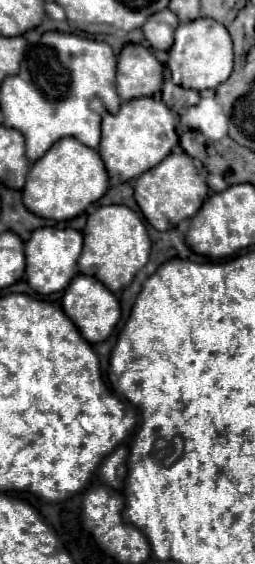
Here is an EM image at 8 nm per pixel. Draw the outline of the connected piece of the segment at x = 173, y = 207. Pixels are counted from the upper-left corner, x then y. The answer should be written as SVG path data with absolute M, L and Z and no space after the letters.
M170 154L158 166L150 168L140 178L136 178L134 198L146 220L156 230L170 230L180 220L192 218L208 198L206 175L200 172L195 160L192 160L188 154Z

